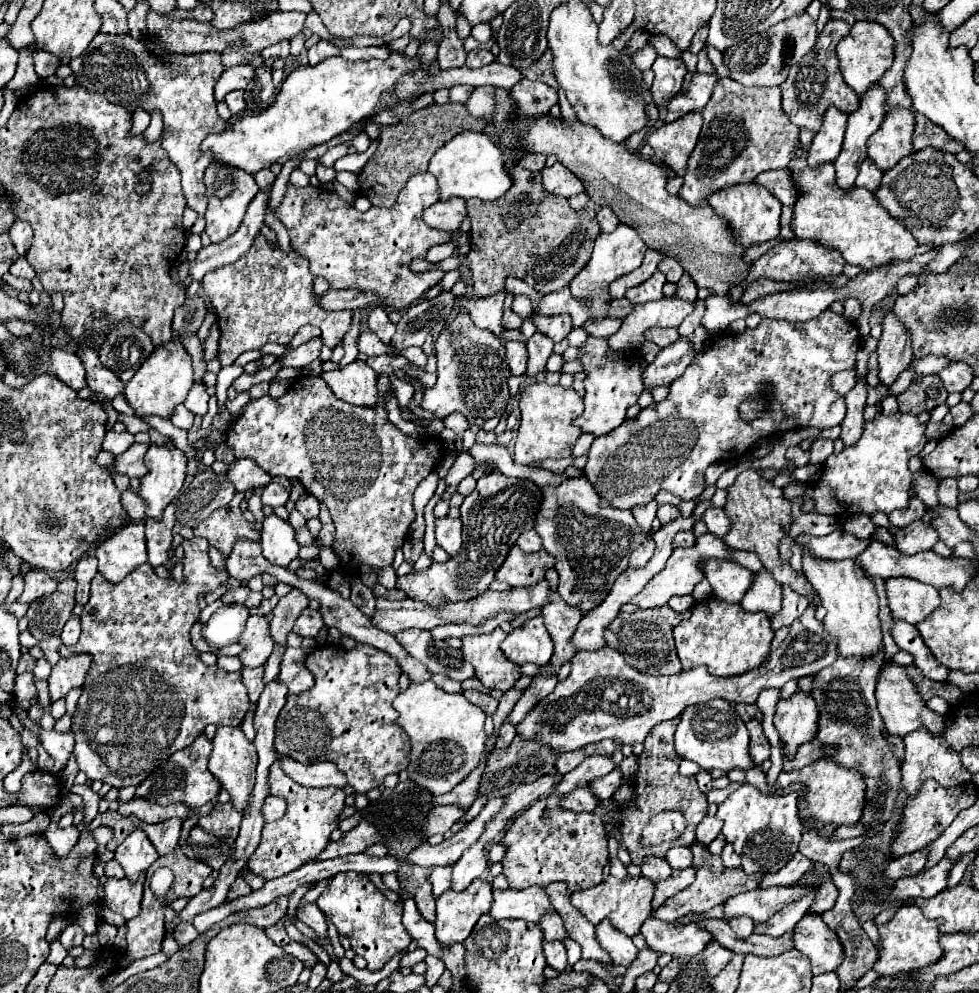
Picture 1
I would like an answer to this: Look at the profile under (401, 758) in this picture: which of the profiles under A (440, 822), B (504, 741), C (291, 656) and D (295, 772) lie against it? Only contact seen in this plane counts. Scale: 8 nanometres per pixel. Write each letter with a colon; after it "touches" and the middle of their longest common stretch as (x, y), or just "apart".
A: apart
B: apart
C: touches (310, 674)
D: touches (315, 762)

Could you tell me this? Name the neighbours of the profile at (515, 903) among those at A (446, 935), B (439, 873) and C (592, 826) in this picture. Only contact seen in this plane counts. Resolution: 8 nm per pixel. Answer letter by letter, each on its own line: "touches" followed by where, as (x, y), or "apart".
A: touches (491, 901)
B: apart
C: touches (528, 886)

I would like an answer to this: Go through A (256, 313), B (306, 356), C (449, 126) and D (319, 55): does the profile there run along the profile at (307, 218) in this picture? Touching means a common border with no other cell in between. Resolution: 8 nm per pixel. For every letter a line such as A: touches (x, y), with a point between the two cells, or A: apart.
A: touches (306, 258)
B: apart
C: touches (400, 191)
D: apart

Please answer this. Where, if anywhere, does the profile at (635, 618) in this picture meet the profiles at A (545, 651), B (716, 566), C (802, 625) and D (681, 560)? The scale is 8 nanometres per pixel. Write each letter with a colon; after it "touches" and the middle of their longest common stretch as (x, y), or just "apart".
A: apart
B: apart
C: touches (635, 668)
D: touches (651, 608)

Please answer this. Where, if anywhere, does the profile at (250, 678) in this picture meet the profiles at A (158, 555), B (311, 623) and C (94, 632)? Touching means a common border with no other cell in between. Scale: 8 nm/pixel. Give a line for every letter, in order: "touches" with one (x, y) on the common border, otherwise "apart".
A: apart
B: apart
C: touches (246, 690)

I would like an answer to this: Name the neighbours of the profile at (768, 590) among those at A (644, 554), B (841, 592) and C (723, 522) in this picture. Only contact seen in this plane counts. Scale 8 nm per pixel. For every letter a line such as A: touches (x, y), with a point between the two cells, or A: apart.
A: apart
B: apart
C: apart

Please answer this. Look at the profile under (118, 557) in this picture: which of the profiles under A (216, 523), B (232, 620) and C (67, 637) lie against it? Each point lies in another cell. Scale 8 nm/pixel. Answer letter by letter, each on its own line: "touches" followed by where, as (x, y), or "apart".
A: apart
B: apart
C: apart

